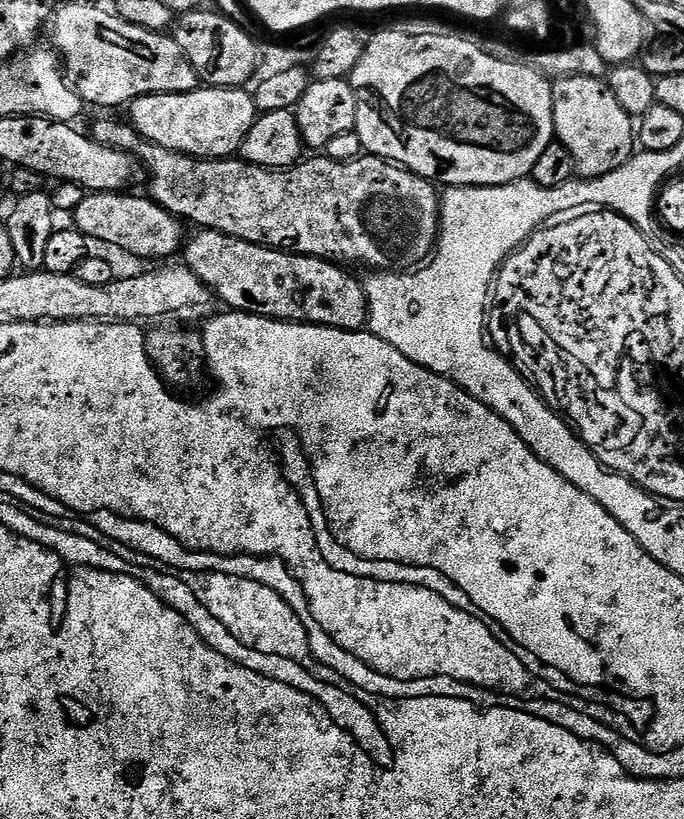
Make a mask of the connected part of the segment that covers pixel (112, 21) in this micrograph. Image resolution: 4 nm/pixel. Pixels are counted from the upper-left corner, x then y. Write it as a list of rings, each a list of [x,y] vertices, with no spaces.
[[[67,4],[51,21],[51,47],[62,61],[68,84],[83,98],[85,105],[123,109],[139,96],[192,92],[197,88],[194,66],[190,66],[186,54],[182,54],[171,35],[134,26],[121,16],[103,12],[92,4]]]

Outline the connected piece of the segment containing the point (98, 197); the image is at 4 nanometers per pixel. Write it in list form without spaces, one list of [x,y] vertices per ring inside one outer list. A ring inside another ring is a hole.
[[[93,192],[91,194],[86,194],[82,198],[81,204],[76,207],[75,213],[74,213],[74,227],[82,233],[82,235],[88,237],[89,241],[95,242],[96,240],[100,244],[109,244],[112,248],[121,248],[124,252],[129,252],[132,256],[137,256],[140,260],[164,260],[167,258],[167,256],[172,256],[181,251],[182,245],[185,243],[186,235],[184,236],[184,228],[185,225],[181,223],[177,217],[173,216],[172,213],[167,212],[166,209],[162,207],[161,204],[156,203],[155,200],[149,198],[147,195],[144,196],[128,196],[132,194],[125,194],[124,192]]]

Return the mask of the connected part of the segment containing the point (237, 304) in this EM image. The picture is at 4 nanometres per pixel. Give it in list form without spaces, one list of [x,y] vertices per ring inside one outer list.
[[[200,230],[197,233],[183,249],[183,263],[212,291],[213,297],[229,309],[294,324],[319,324],[321,328],[337,328],[343,332],[359,332],[367,325],[368,295],[364,293],[364,285],[341,265],[316,256],[298,256],[275,248],[264,248],[260,244],[236,240],[233,236],[223,236],[221,232]]]

